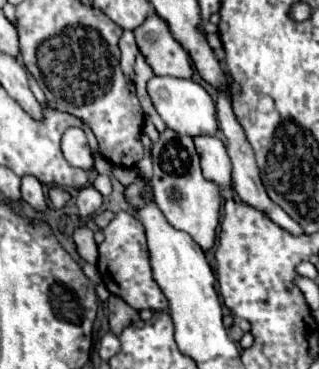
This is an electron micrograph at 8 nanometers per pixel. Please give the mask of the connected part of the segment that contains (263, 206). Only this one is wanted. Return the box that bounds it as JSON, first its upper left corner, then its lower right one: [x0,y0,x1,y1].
[217,90,303,236]

